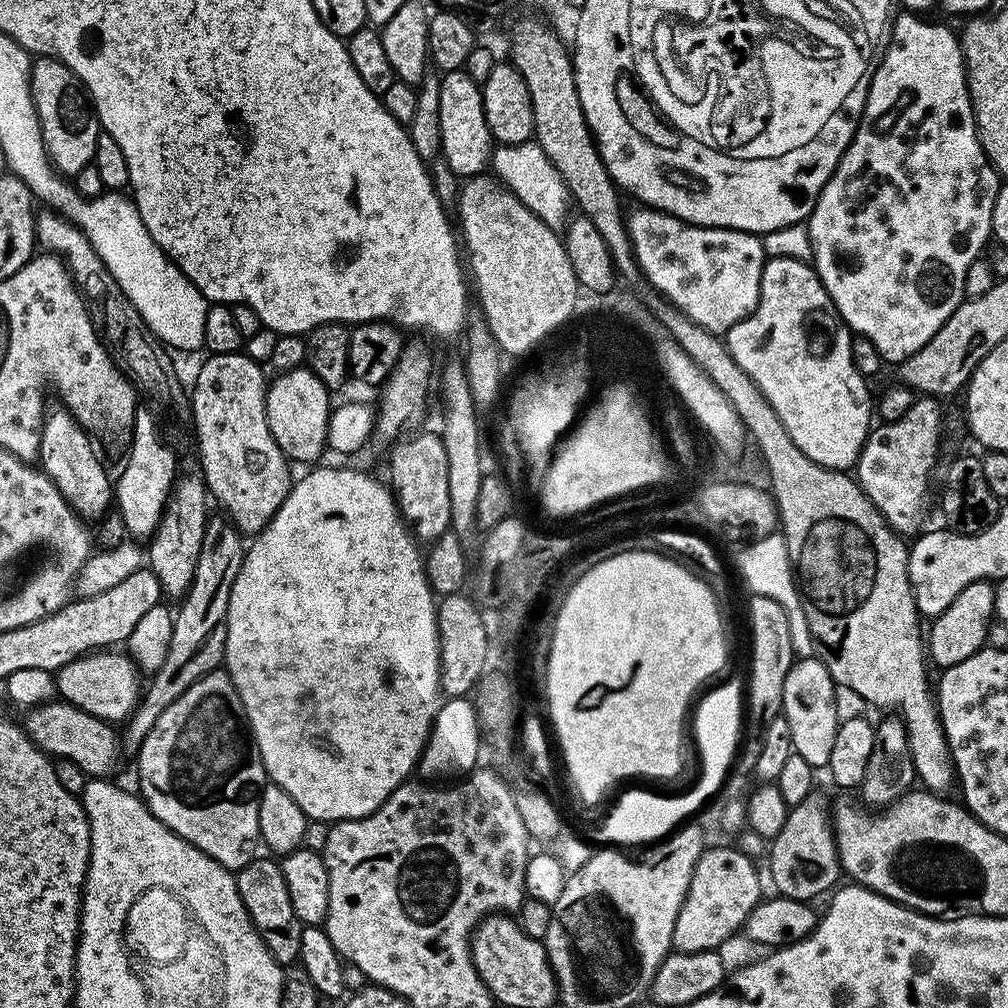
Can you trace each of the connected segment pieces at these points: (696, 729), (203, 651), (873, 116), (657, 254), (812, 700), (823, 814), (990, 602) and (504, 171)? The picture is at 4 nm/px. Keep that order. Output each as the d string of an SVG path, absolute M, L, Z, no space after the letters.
M730 684L712 696L696 696L686 706L684 739L687 755L689 752L696 759L700 776L689 778L689 792L685 796L676 796L673 800L668 796L655 796L652 792L628 792L597 826L597 834L602 839L609 840L612 843L609 845L612 846L644 844L647 840L656 842L667 837L681 823L680 816L698 811L715 794L716 788L723 786L724 779L728 776L728 767L732 764L732 755L735 754L736 743L740 740L740 712L742 716L742 701L745 696L746 684Z
M213 515L204 528L202 550L198 554L198 566L194 570L192 585L179 601L180 609L177 607L174 612L166 662L162 662L160 669L151 673L149 680L152 681L149 684L147 681L139 704L123 725L122 748L125 753L139 752L146 734L154 730L154 722L158 722L162 710L166 710L170 702L182 698L182 694L186 694L194 682L217 671L224 663L230 590L244 561L246 540L230 519L220 516Z
M900 10L895 13L890 24L890 39L883 49L876 64L876 72L869 84L869 92L863 97L864 108L860 112L860 125L856 127L850 146L842 154L834 174L820 191L820 197L812 208L812 215L806 221L809 240L812 243L811 265L815 268L826 294L834 302L838 314L855 335L865 336L878 350L881 361L899 362L910 358L954 314L957 306L966 299L964 283L967 270L975 260L981 259L986 245L992 236L991 214L994 211L995 198L998 196L1002 177L996 167L988 161L988 156L982 150L982 142L978 138L976 119L972 109L972 99L968 93L968 73L964 71L964 51L960 45L959 35L951 32L944 24L931 24L928 18L921 18L917 13Z
M636 206L633 212L629 211L626 225L636 261L647 287L660 293L673 308L678 309L682 315L702 326L707 332L727 334L758 306L762 270L766 263L763 242L759 235L739 232L733 228L702 228L699 224L685 224L677 216L647 206Z
M819 658L797 659L786 674L786 686L782 690L782 714L786 722L790 722L794 751L806 758L813 770L827 769L830 762L834 734L842 719L841 713L836 713L836 692L838 686Z
M813 790L805 800L789 807L788 817L786 823L782 825L782 830L778 830L778 834L771 837L766 863L768 862L768 872L772 875L772 884L779 895L791 900L812 902L815 901L815 896L820 896L823 892L831 893L837 887L836 879L842 876L842 869L840 855L836 849L836 836L832 833L829 804L830 800L827 800L820 790Z
M989 581L974 582L966 586L966 590L962 590L962 594L958 594L958 598L954 598L954 602L950 602L946 610L942 610L942 614L934 617L931 621L932 629L929 632L927 629L926 632L926 652L931 663L937 664L937 669L958 666L958 662L970 658L970 654L985 647L987 640L984 639L988 636L988 627L994 623L996 591L997 589Z
M535 142L497 145L493 149L492 170L497 179L548 226L558 230L567 223L570 214L568 187L554 164Z

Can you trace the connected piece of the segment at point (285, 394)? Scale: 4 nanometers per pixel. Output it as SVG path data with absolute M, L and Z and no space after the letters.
M304 366L277 375L274 379L266 394L267 420L273 438L287 459L310 462L326 448L327 426L332 411L330 390Z

